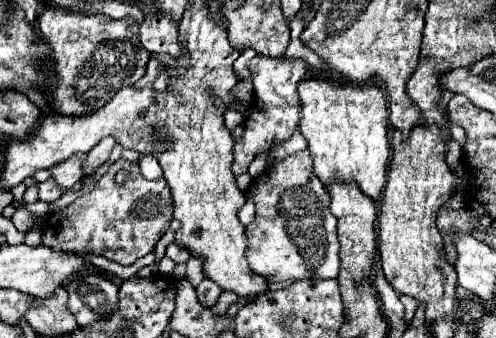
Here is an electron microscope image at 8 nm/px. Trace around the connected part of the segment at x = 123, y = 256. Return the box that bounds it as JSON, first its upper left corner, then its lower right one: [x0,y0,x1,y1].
[41,159,173,265]

